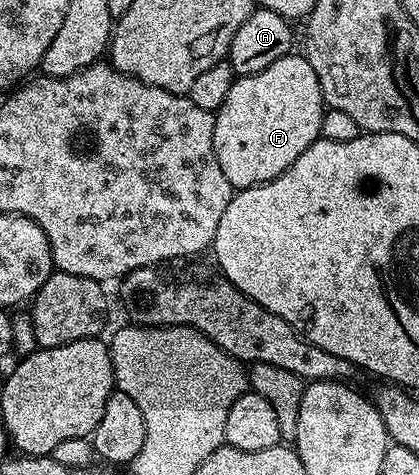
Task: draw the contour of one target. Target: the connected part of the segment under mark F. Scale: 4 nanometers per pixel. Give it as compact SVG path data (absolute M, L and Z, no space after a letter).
M305 54L285 55L280 57L280 61L272 61L268 69L260 69L260 73L235 78L232 89L228 89L228 97L224 97L224 105L220 105L214 116L216 157L230 186L241 189L280 177L280 173L287 171L292 161L296 161L296 157L300 157L300 153L304 153L304 149L312 146L321 136L323 110L320 81Z

